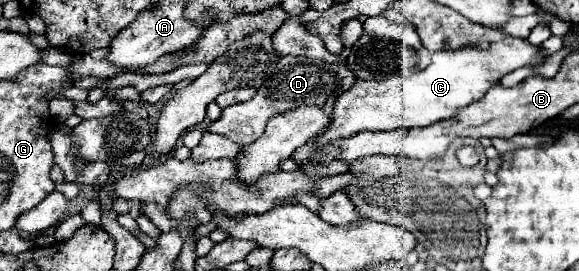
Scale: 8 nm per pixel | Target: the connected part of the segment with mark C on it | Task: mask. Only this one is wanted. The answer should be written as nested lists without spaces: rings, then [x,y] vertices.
[[[507,36],[507,38],[499,40],[499,42],[491,42],[487,52],[479,50],[477,46],[463,46],[459,50],[443,50],[443,52],[433,54],[431,64],[425,70],[416,72],[416,66],[414,66],[415,69],[407,68],[407,70],[403,70],[399,74],[393,74],[393,76],[387,76],[383,80],[363,80],[363,82],[357,80],[351,90],[347,90],[345,94],[341,94],[335,100],[333,124],[327,128],[327,132],[323,132],[315,142],[311,140],[307,146],[301,146],[291,158],[299,166],[305,160],[315,160],[319,164],[329,164],[339,154],[339,150],[335,146],[329,146],[329,142],[333,142],[337,138],[347,138],[347,136],[353,136],[355,132],[361,132],[361,130],[379,132],[379,130],[397,130],[397,128],[421,128],[421,126],[435,124],[439,120],[447,120],[459,108],[479,100],[489,90],[489,84],[497,82],[501,76],[505,76],[505,74],[509,74],[509,72],[513,72],[517,68],[539,66],[539,64],[543,64],[543,58],[539,56],[539,46],[533,46],[525,38]]]

